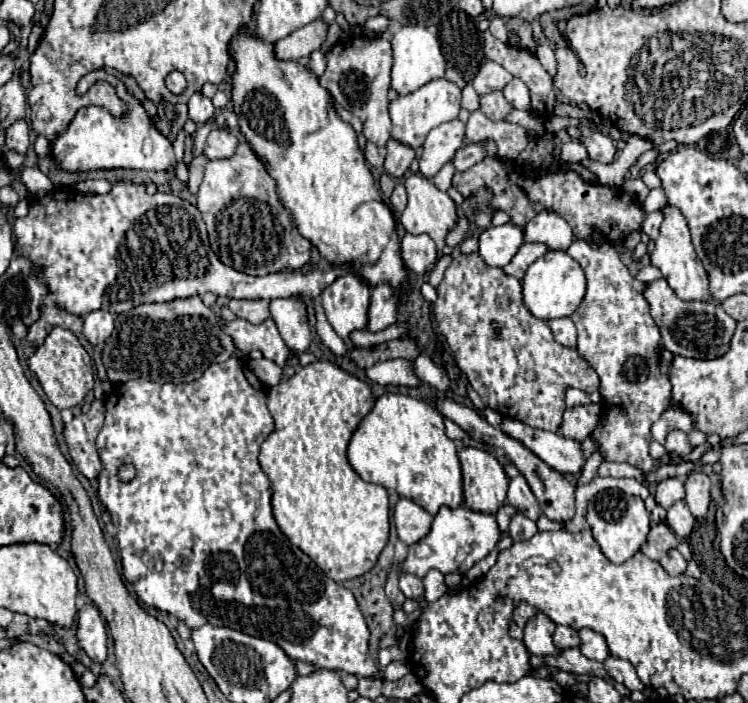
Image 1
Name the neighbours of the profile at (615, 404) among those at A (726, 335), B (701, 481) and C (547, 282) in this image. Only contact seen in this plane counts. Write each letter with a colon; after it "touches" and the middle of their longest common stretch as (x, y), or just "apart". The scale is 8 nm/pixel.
A: touches (651, 314)
B: apart
C: touches (585, 279)

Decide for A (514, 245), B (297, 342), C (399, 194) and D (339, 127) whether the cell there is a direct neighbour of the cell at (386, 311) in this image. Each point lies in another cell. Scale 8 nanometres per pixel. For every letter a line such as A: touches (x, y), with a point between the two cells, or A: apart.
A: apart
B: apart
C: apart
D: touches (387, 283)

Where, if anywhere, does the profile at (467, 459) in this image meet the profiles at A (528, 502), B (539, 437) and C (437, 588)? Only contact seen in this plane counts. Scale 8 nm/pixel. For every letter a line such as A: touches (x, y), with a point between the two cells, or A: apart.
A: touches (507, 490)
B: apart
C: apart

